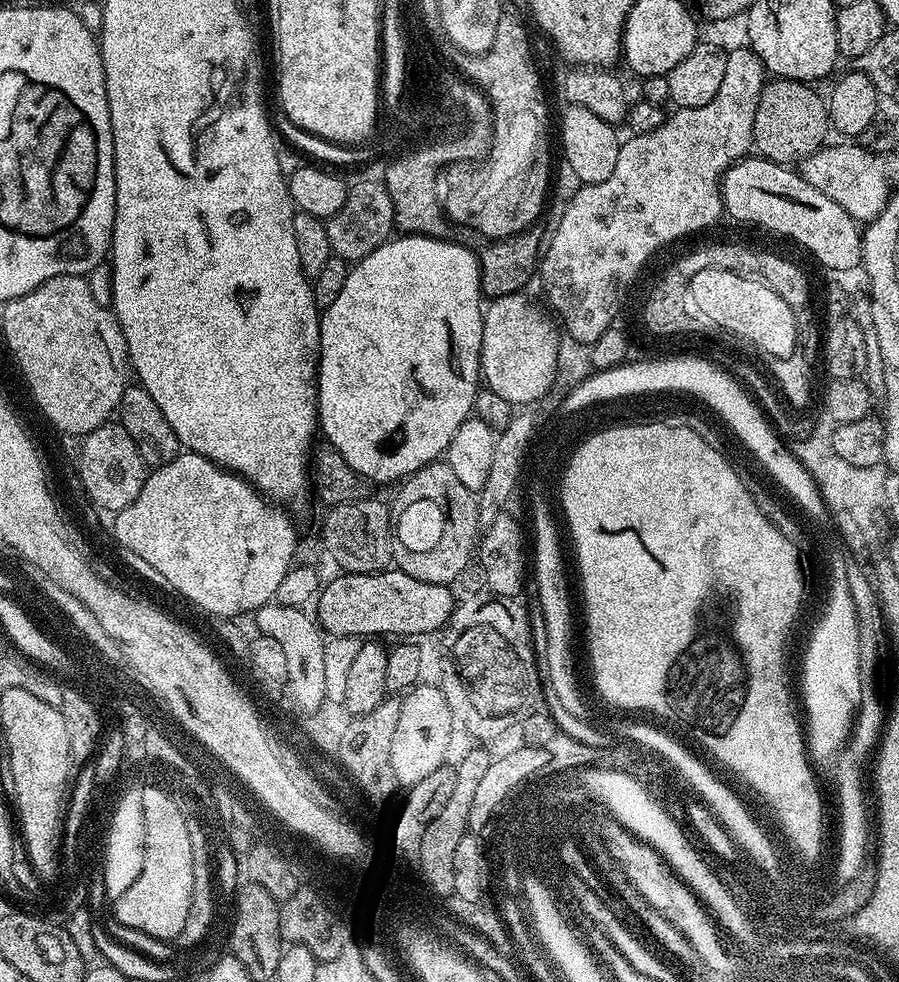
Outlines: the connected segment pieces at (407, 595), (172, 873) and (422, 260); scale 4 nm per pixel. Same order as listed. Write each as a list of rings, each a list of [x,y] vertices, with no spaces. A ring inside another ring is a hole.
[[[385,570],[383,572],[367,572],[358,574],[350,572],[340,574],[337,580],[332,580],[323,585],[315,601],[315,619],[321,629],[329,637],[332,636],[364,636],[360,638],[384,638],[380,636],[396,636],[392,638],[420,638],[428,636],[431,632],[439,633],[447,625],[448,619],[456,609],[457,597],[452,597],[453,589],[447,584],[431,584],[418,581],[399,570]]]
[[[153,786],[144,787],[142,790],[142,822],[145,824],[145,838],[141,873],[131,883],[130,888],[114,900],[116,920],[122,927],[133,928],[144,936],[175,941],[182,934],[182,926],[186,926],[186,918],[192,905],[194,854],[190,850],[190,833],[184,832],[184,820],[180,820],[176,804],[172,804],[170,797],[164,796],[164,792],[155,790]]]
[[[400,234],[389,238],[378,250],[366,258],[355,261],[348,269],[346,286],[342,286],[338,298],[323,309],[320,318],[320,368],[316,372],[316,415],[318,428],[323,439],[346,458],[346,462],[365,481],[377,480],[388,484],[391,480],[405,478],[432,461],[439,461],[447,453],[450,438],[472,415],[476,406],[476,393],[482,384],[480,369],[480,347],[483,340],[485,309],[480,304],[480,264],[476,255],[461,244],[451,244],[449,240],[435,240],[433,236]]]

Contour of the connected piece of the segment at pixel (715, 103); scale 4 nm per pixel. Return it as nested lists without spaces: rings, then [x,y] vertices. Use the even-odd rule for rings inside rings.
[[[743,47],[734,50],[731,49],[728,52],[728,57],[726,58],[726,75],[722,77],[722,87],[719,88],[718,94],[714,94],[714,98],[710,98],[710,102],[706,102],[706,106],[676,108],[673,111],[673,116],[671,113],[671,115],[665,118],[662,126],[658,126],[658,130],[629,135],[627,137],[629,140],[625,139],[620,145],[620,153],[618,154],[618,162],[614,166],[614,174],[610,174],[610,178],[606,178],[606,182],[581,186],[578,194],[574,194],[570,206],[566,206],[566,214],[562,214],[562,222],[558,222],[558,230],[554,230],[547,237],[546,247],[543,249],[538,265],[538,280],[544,283],[544,296],[548,299],[548,302],[546,301],[547,307],[558,317],[563,331],[568,331],[578,343],[584,344],[583,346],[591,346],[594,342],[598,342],[598,338],[602,338],[602,334],[606,334],[606,330],[613,327],[614,320],[612,320],[612,311],[616,308],[616,295],[619,294],[620,287],[659,248],[664,248],[667,244],[672,244],[675,240],[680,240],[683,236],[690,235],[691,232],[700,232],[703,228],[710,227],[719,216],[722,216],[724,212],[724,199],[720,196],[720,179],[724,177],[724,171],[731,164],[736,164],[738,161],[743,160],[745,156],[753,151],[752,135],[754,134],[754,114],[758,110],[758,98],[762,94],[766,83],[764,63],[760,61],[758,54],[753,52],[751,47]]]

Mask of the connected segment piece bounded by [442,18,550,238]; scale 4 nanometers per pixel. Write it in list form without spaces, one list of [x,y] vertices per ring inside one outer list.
[[[502,18],[498,22],[498,30],[494,34],[494,42],[490,46],[490,50],[480,53],[478,56],[465,55],[464,61],[458,66],[464,79],[471,80],[481,92],[487,96],[492,103],[492,149],[480,162],[480,172],[476,172],[476,176],[472,176],[472,180],[468,180],[468,184],[464,184],[464,188],[456,188],[456,192],[452,193],[452,200],[443,197],[442,203],[444,211],[449,220],[454,224],[463,224],[466,228],[473,228],[482,233],[483,236],[499,238],[501,236],[513,236],[516,232],[522,232],[526,228],[531,228],[537,223],[536,215],[543,213],[546,208],[546,197],[550,192],[550,168],[548,172],[548,104],[544,101],[544,88],[540,85],[540,72],[536,69],[536,64],[532,61],[532,44],[528,41],[528,28],[520,20],[508,20]]]

